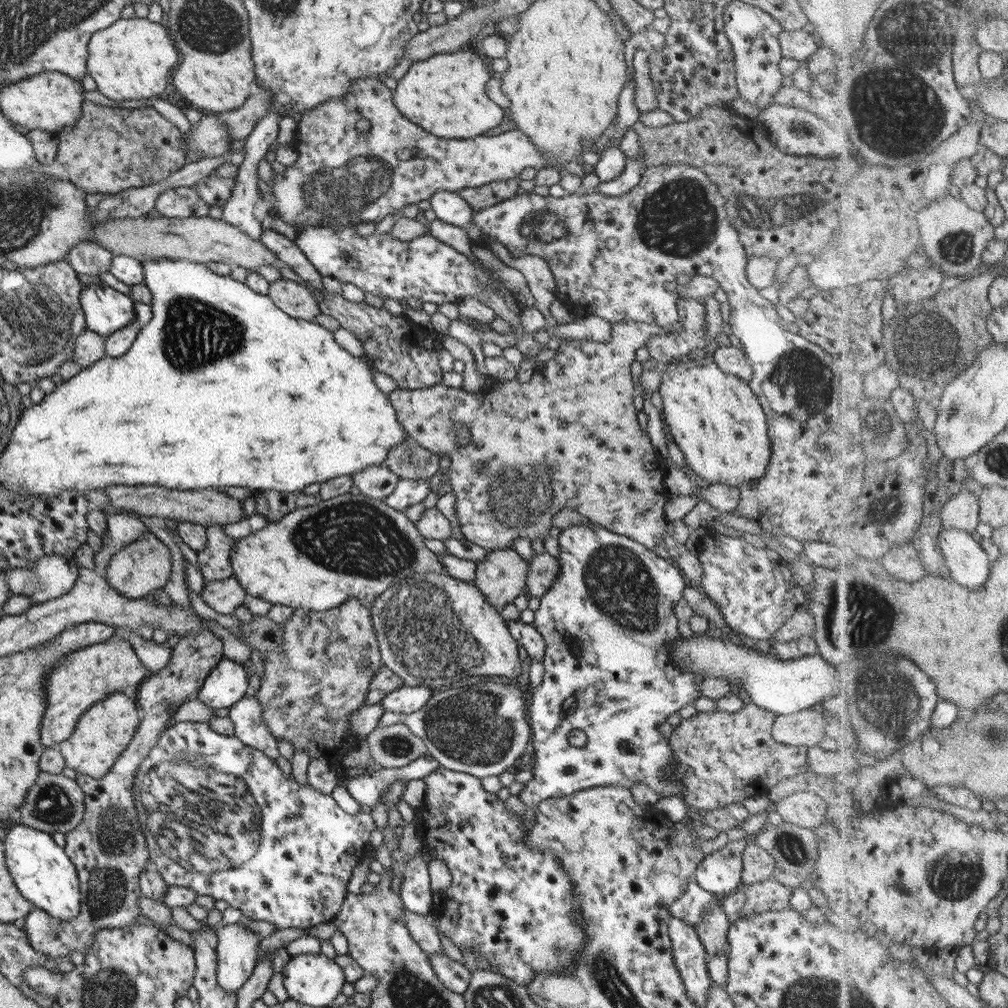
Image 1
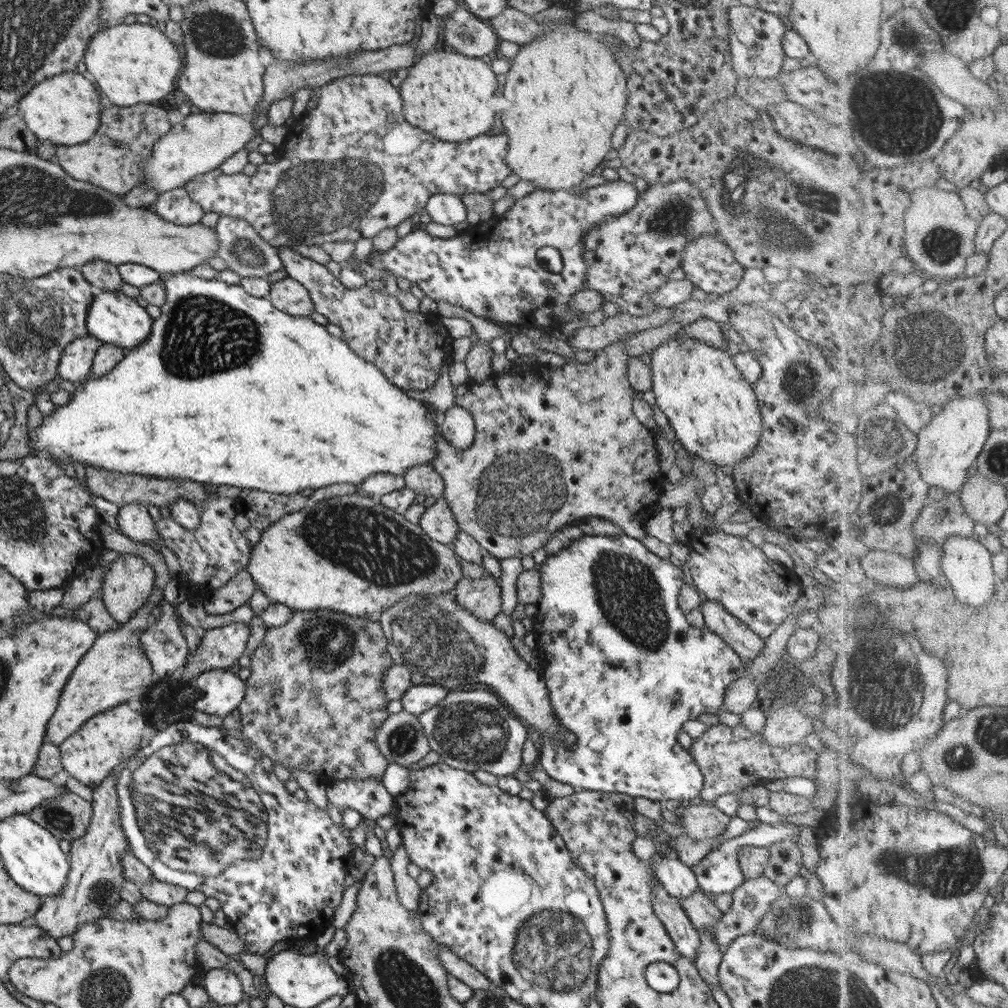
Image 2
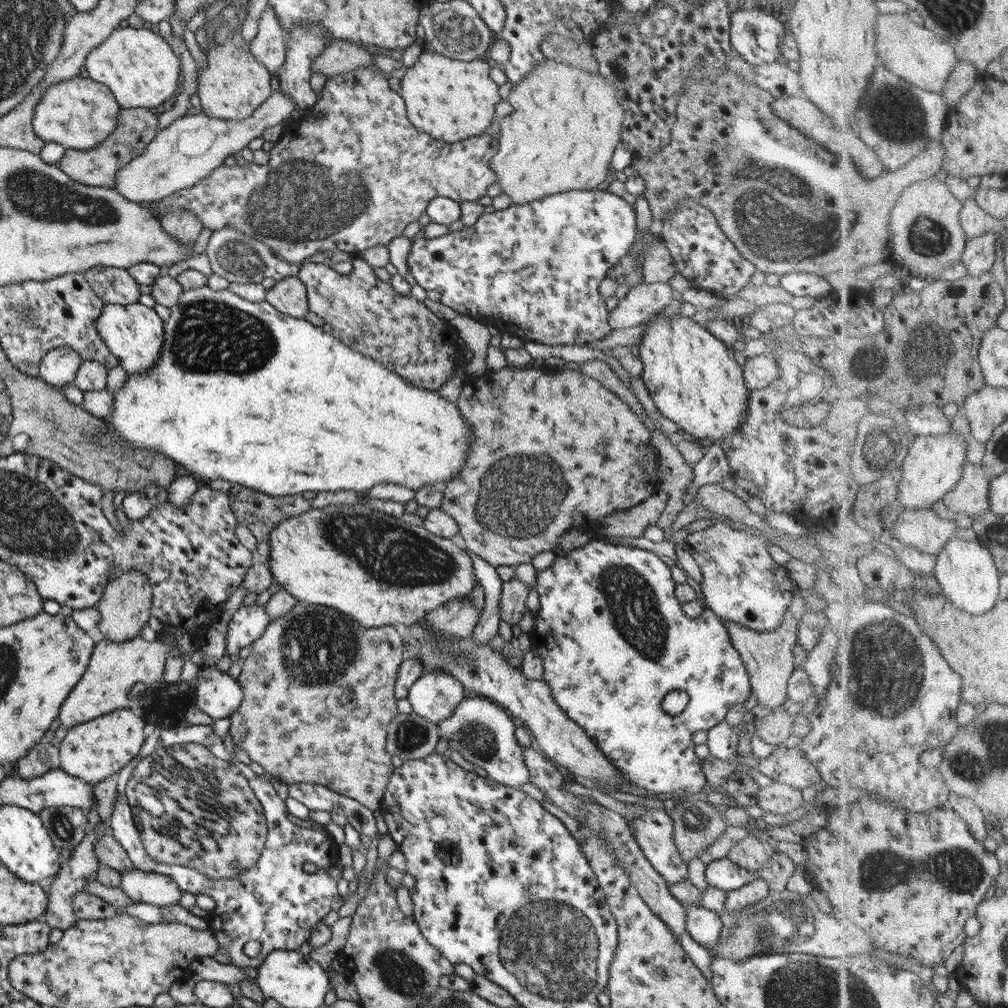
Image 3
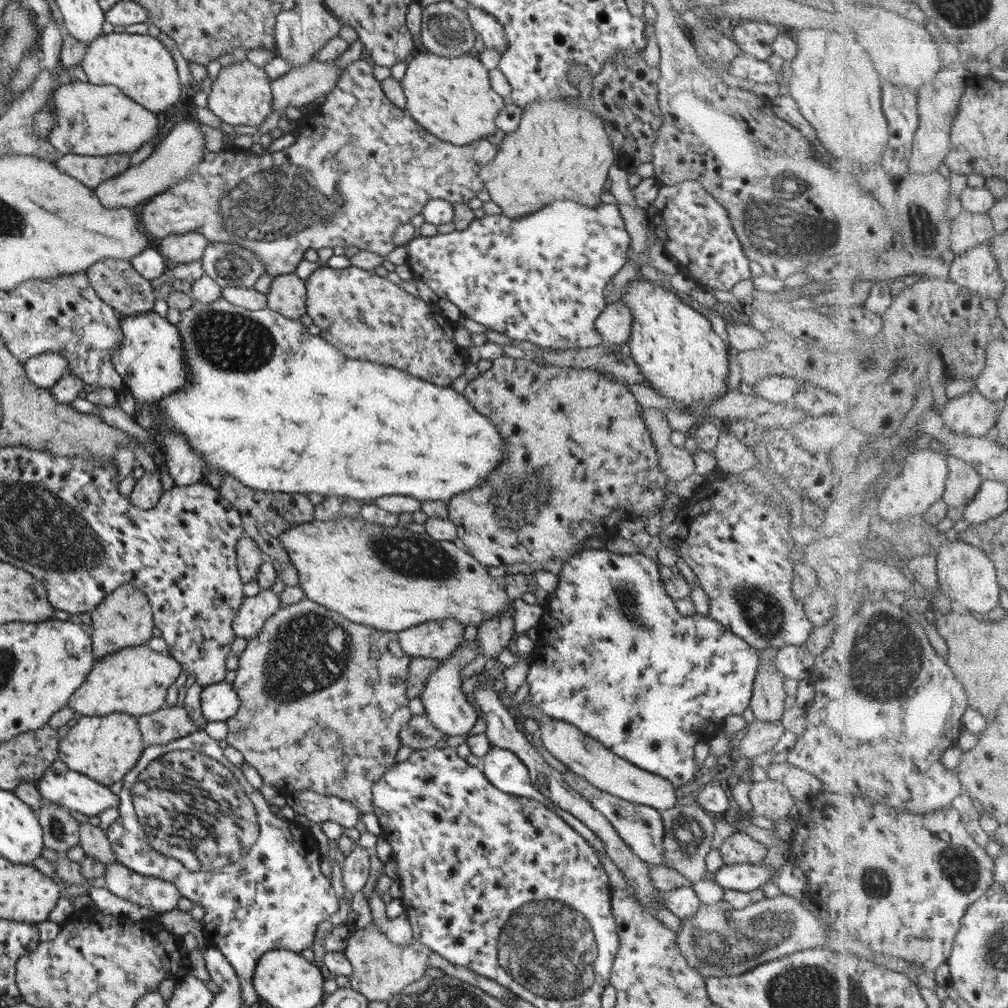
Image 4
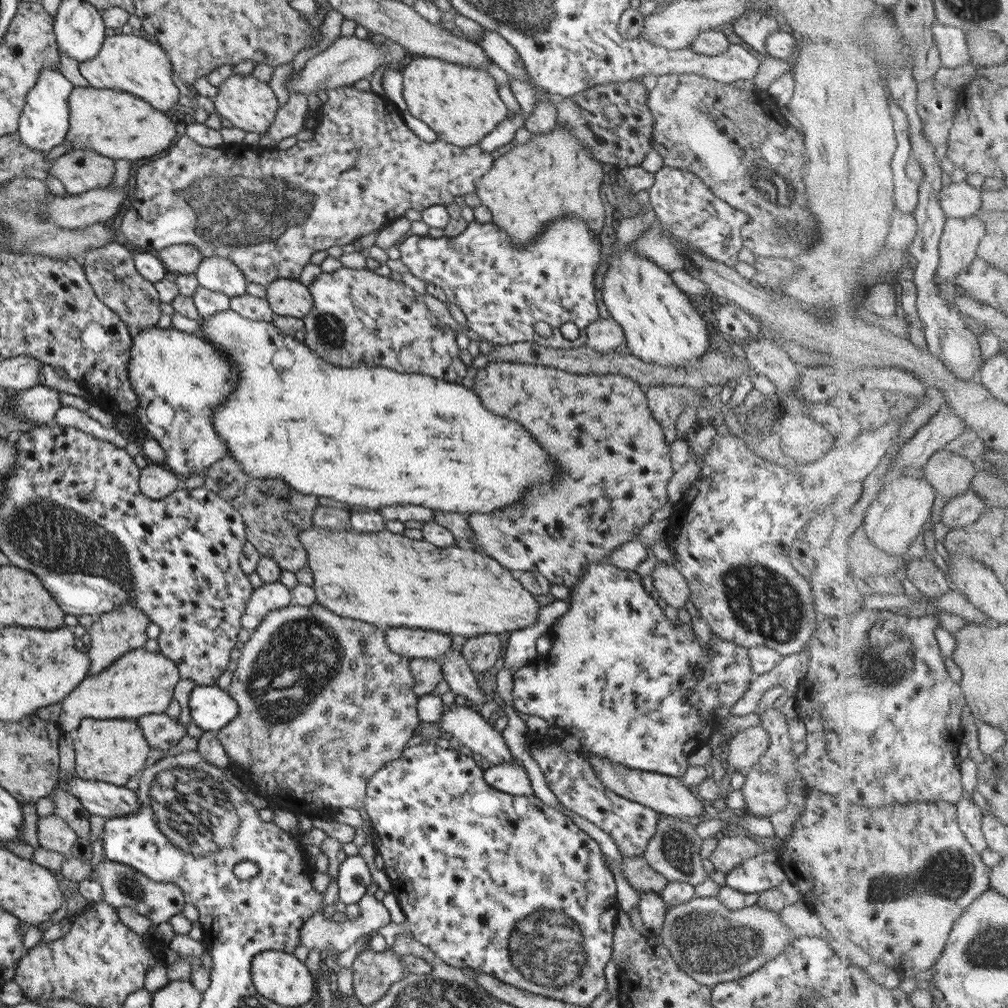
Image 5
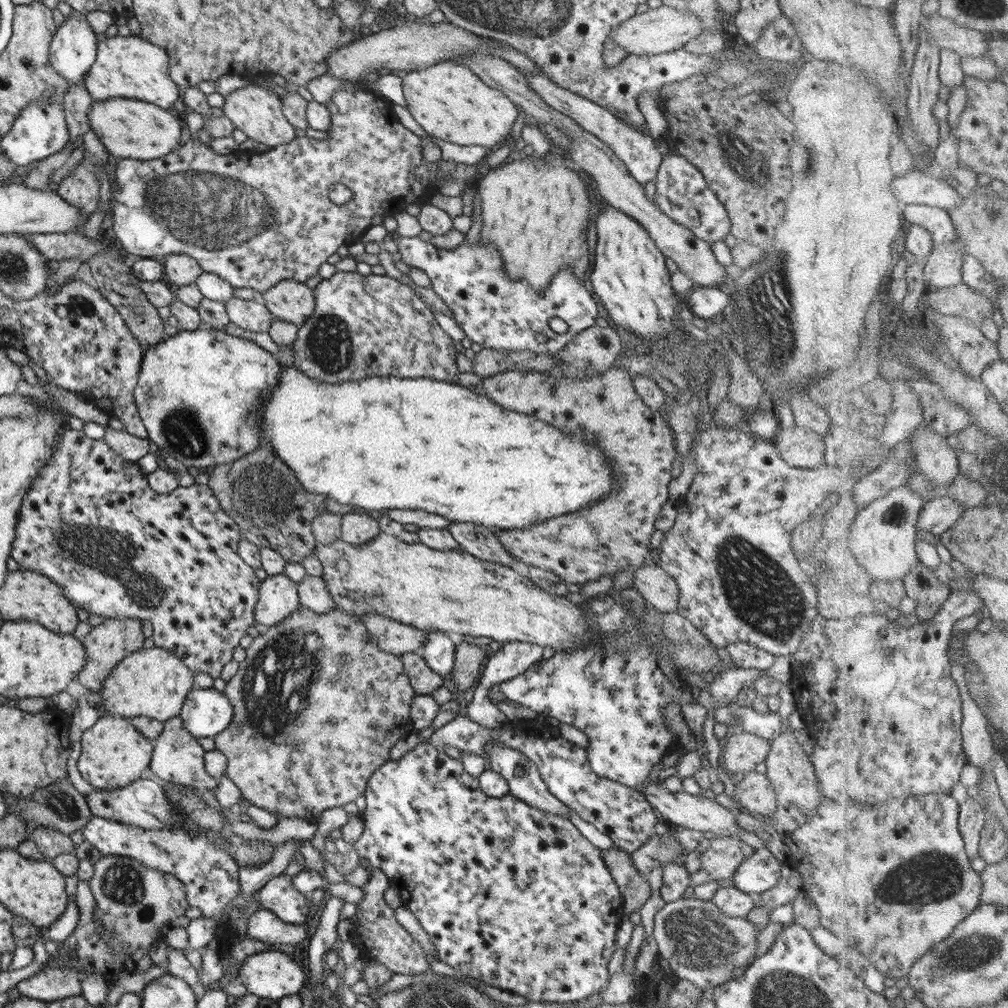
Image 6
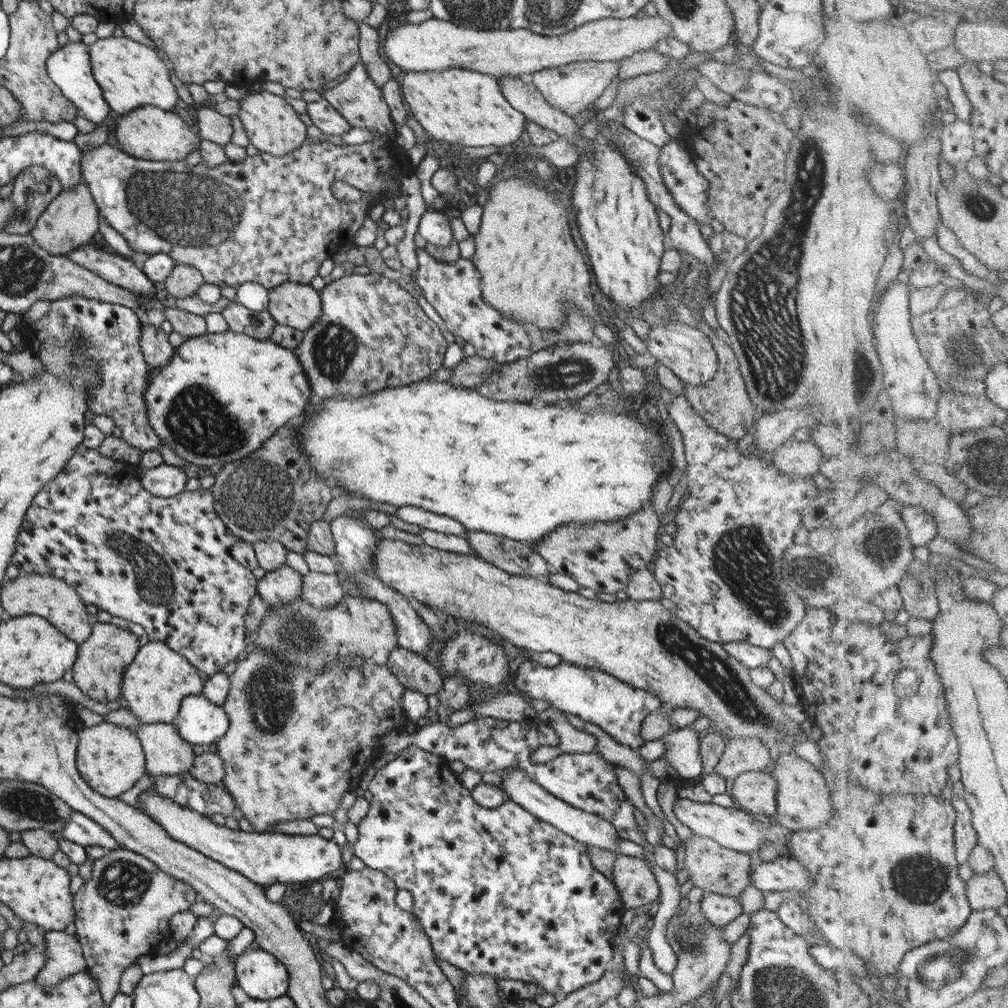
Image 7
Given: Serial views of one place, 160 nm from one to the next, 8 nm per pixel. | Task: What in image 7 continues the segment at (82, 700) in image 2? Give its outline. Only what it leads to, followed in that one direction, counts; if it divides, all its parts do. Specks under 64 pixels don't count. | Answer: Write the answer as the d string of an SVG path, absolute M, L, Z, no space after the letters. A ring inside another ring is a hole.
M149 640L137 649L131 664L123 672L123 680L120 681L120 695L127 701L129 711L134 714L140 723L172 723L184 696L199 695L202 692L204 683L201 683L199 671L191 667L185 659L176 652L173 652L165 643Z

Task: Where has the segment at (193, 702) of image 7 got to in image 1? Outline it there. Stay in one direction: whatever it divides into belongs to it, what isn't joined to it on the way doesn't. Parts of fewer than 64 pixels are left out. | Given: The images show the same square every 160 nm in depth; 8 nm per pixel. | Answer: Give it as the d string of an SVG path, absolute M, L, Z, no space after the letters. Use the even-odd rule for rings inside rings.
M223 658L207 674L195 698L213 710L229 708L247 694L249 674L244 665Z

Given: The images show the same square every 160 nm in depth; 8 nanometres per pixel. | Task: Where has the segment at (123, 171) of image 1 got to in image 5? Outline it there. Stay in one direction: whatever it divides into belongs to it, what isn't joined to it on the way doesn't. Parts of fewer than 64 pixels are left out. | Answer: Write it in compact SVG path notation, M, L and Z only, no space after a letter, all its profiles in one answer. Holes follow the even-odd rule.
M80 148L58 156L48 172L61 182L67 196L75 196L108 187L113 178L113 163L113 159Z

